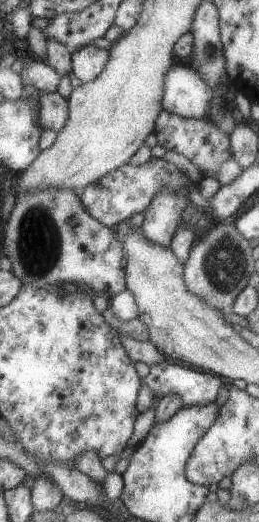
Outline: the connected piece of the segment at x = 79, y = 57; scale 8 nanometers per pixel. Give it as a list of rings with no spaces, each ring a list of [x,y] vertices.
[[[94,45],[72,52],[73,73],[82,83],[95,81],[109,61],[110,50],[100,49]]]

